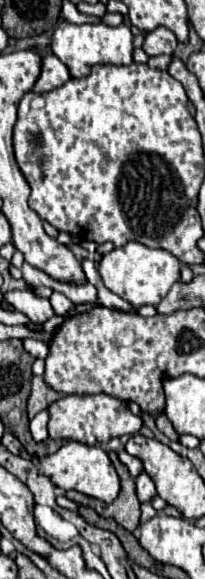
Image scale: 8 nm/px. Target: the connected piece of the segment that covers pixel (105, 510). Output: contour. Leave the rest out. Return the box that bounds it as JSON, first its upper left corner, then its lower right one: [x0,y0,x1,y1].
[66,450,140,532]

